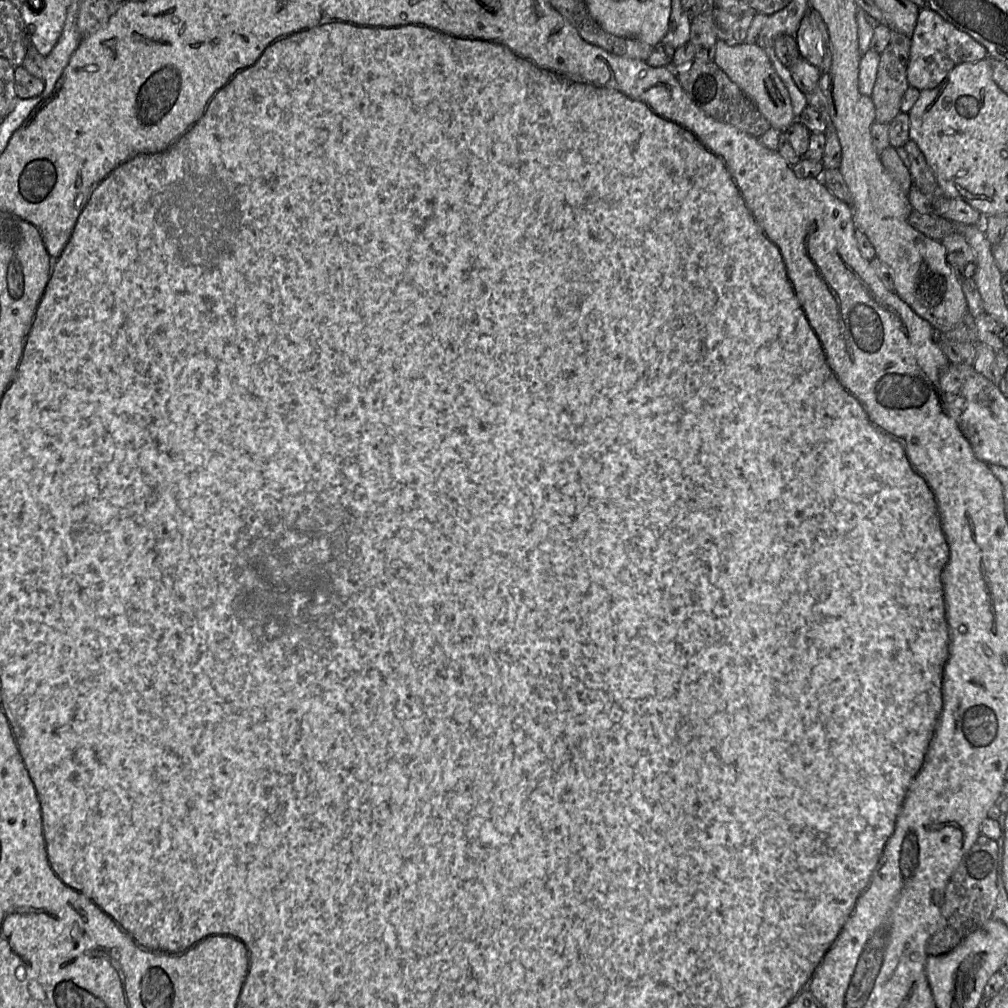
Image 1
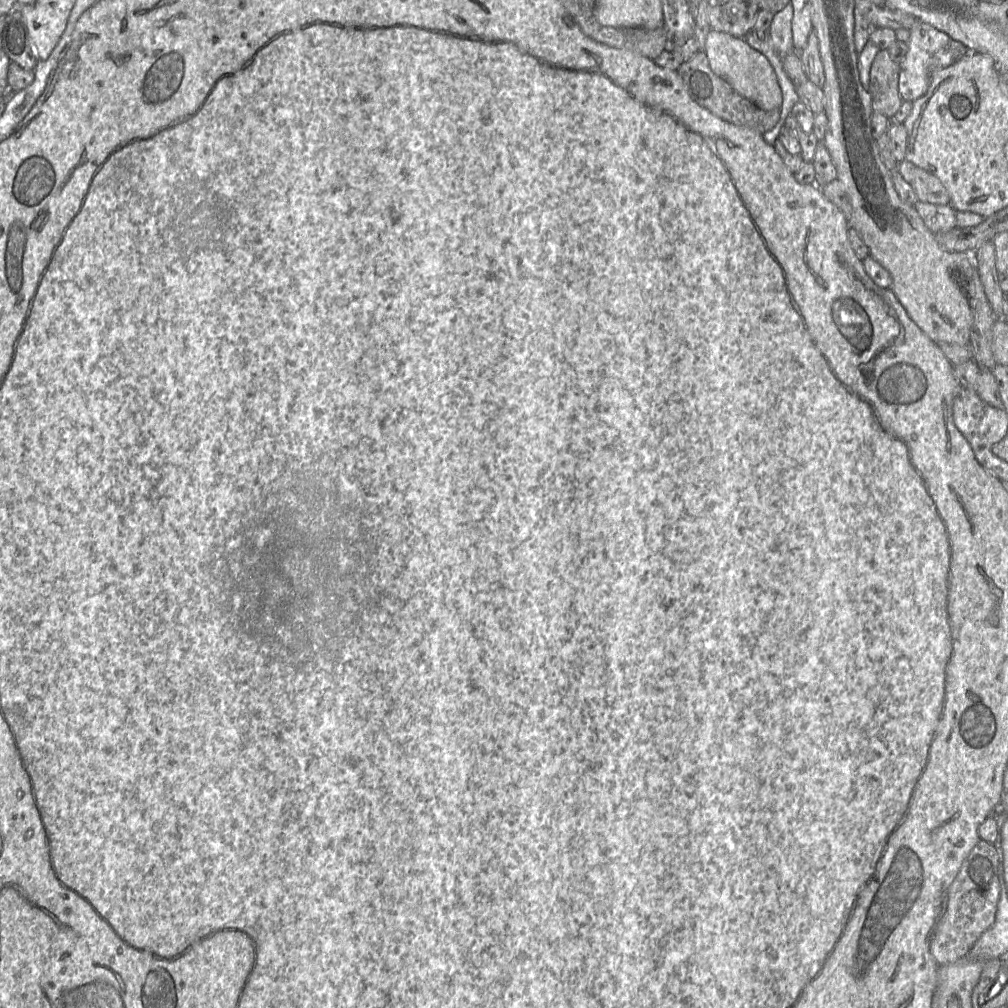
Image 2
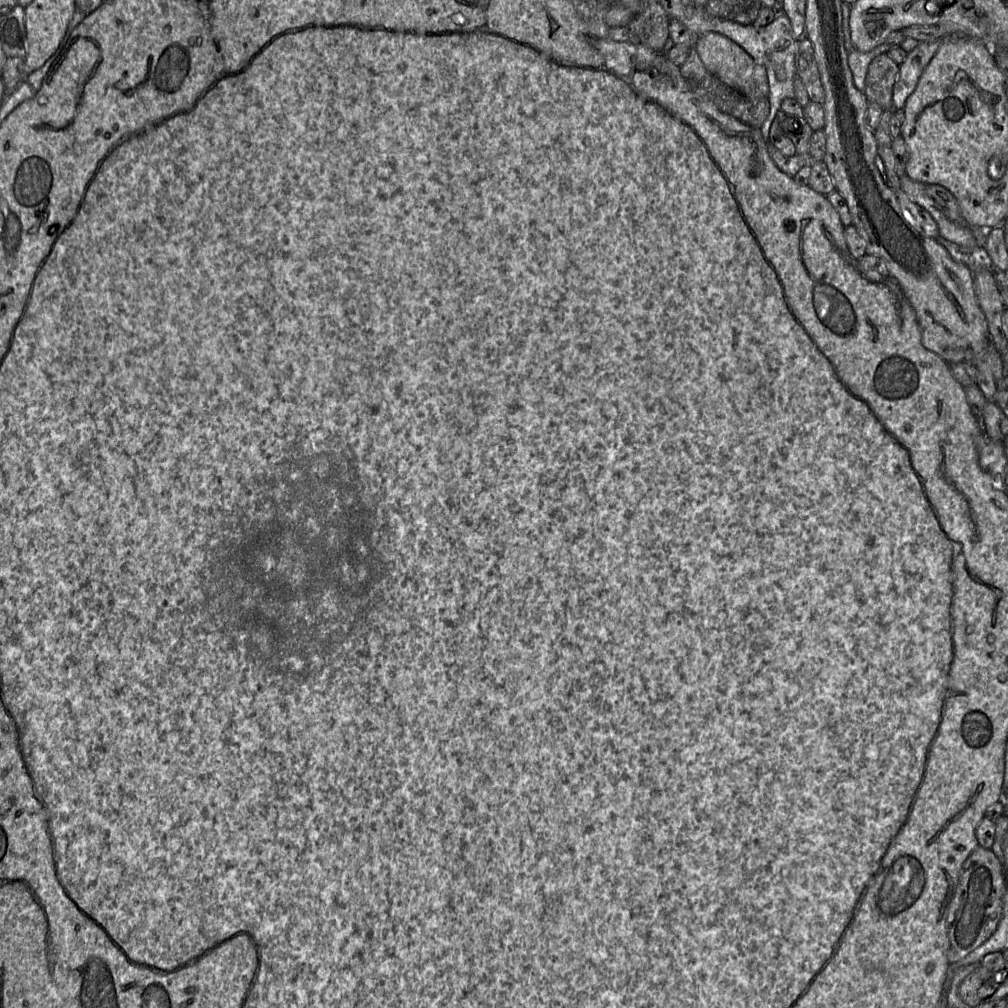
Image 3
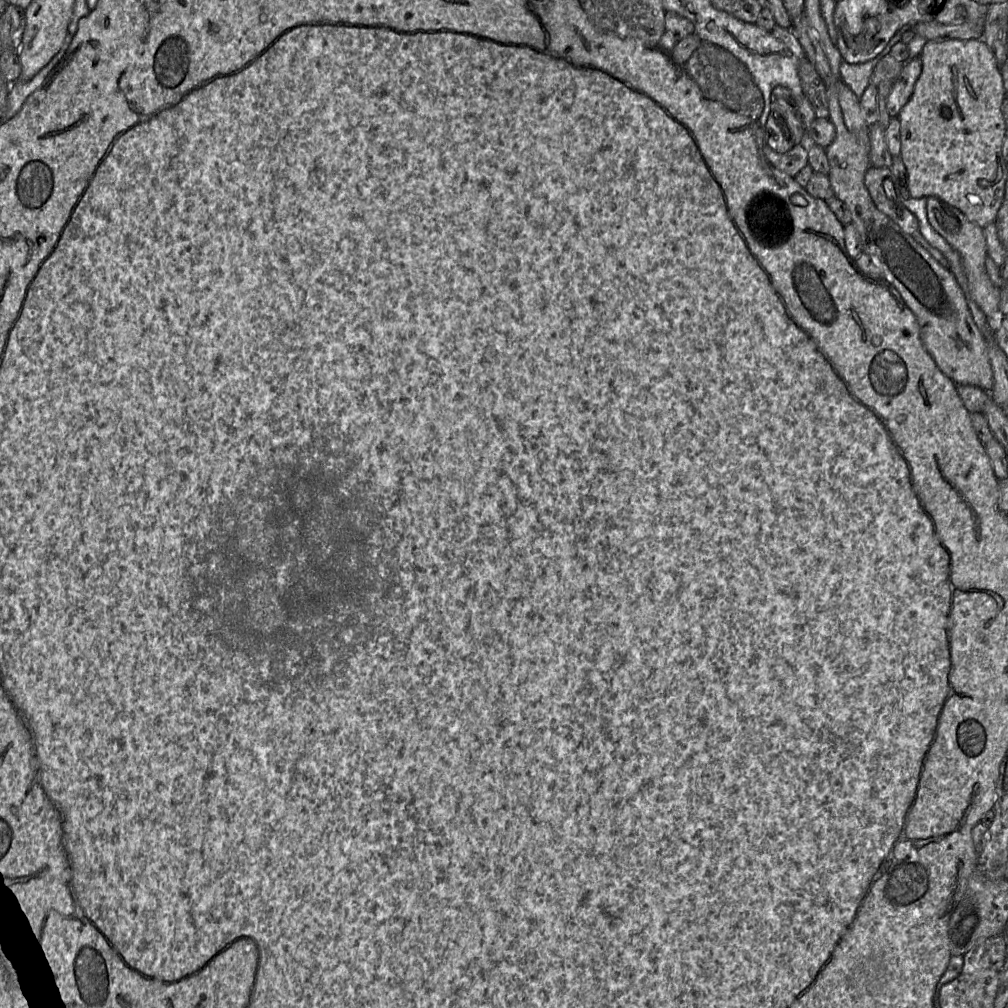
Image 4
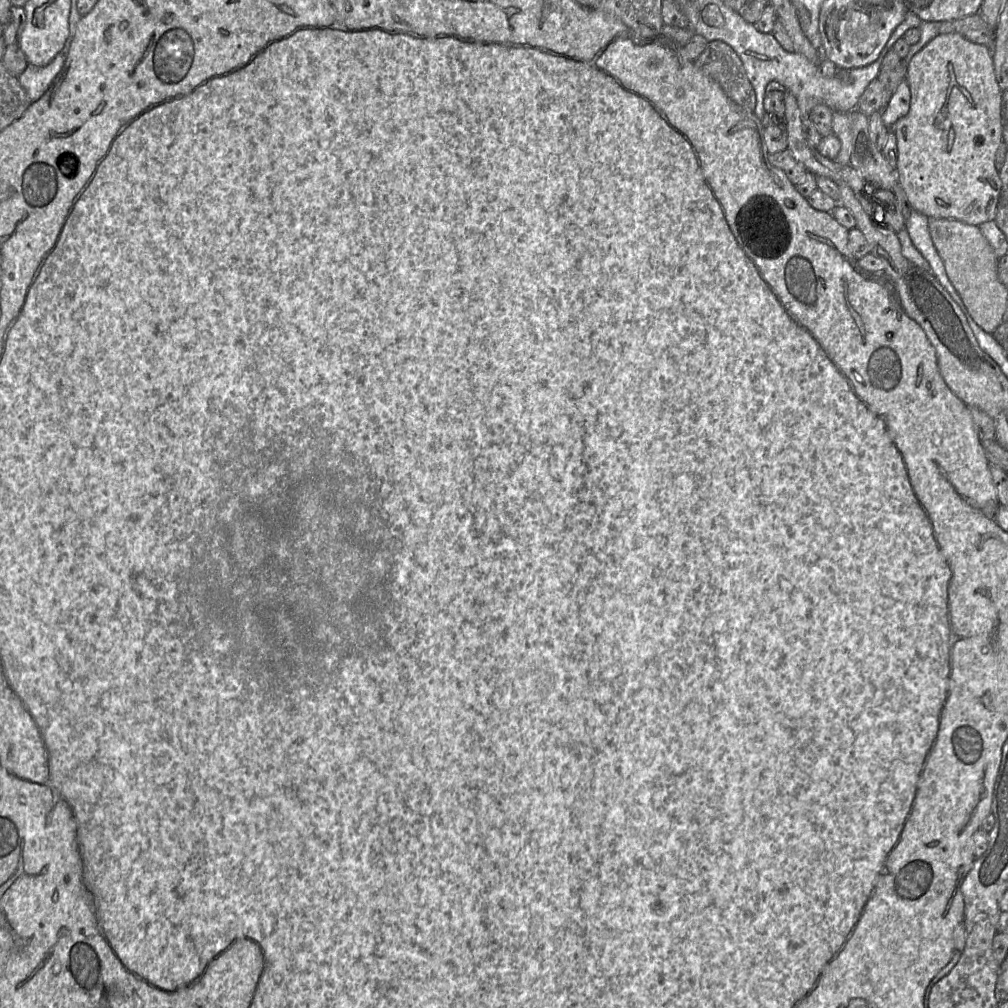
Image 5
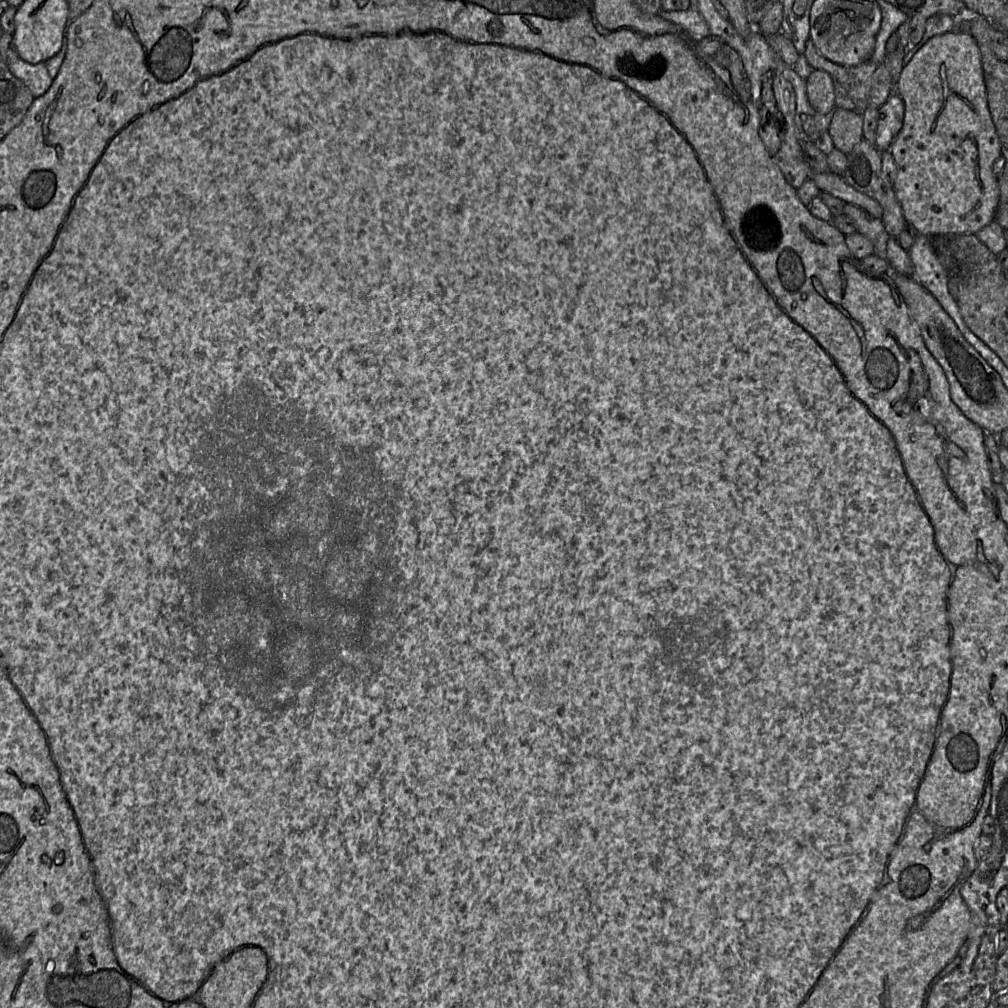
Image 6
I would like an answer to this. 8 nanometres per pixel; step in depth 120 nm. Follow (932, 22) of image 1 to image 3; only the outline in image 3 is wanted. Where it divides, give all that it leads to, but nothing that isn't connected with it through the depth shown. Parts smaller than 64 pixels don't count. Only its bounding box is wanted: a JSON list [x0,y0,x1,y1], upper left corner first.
[893,40,943,110]

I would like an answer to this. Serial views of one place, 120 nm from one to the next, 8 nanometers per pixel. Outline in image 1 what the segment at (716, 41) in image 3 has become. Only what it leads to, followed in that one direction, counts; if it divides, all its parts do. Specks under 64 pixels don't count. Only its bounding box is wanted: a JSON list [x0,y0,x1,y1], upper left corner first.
[714,40,798,131]

